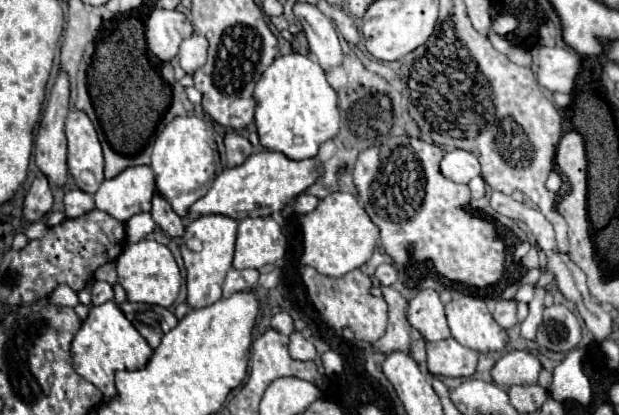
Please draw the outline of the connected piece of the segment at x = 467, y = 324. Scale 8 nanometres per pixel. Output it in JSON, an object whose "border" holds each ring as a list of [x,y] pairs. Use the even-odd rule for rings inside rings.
{"border":[[[454,293],[452,301],[446,303],[446,317],[452,337],[478,353],[502,351],[508,341],[506,331],[492,319],[480,297]]]}

